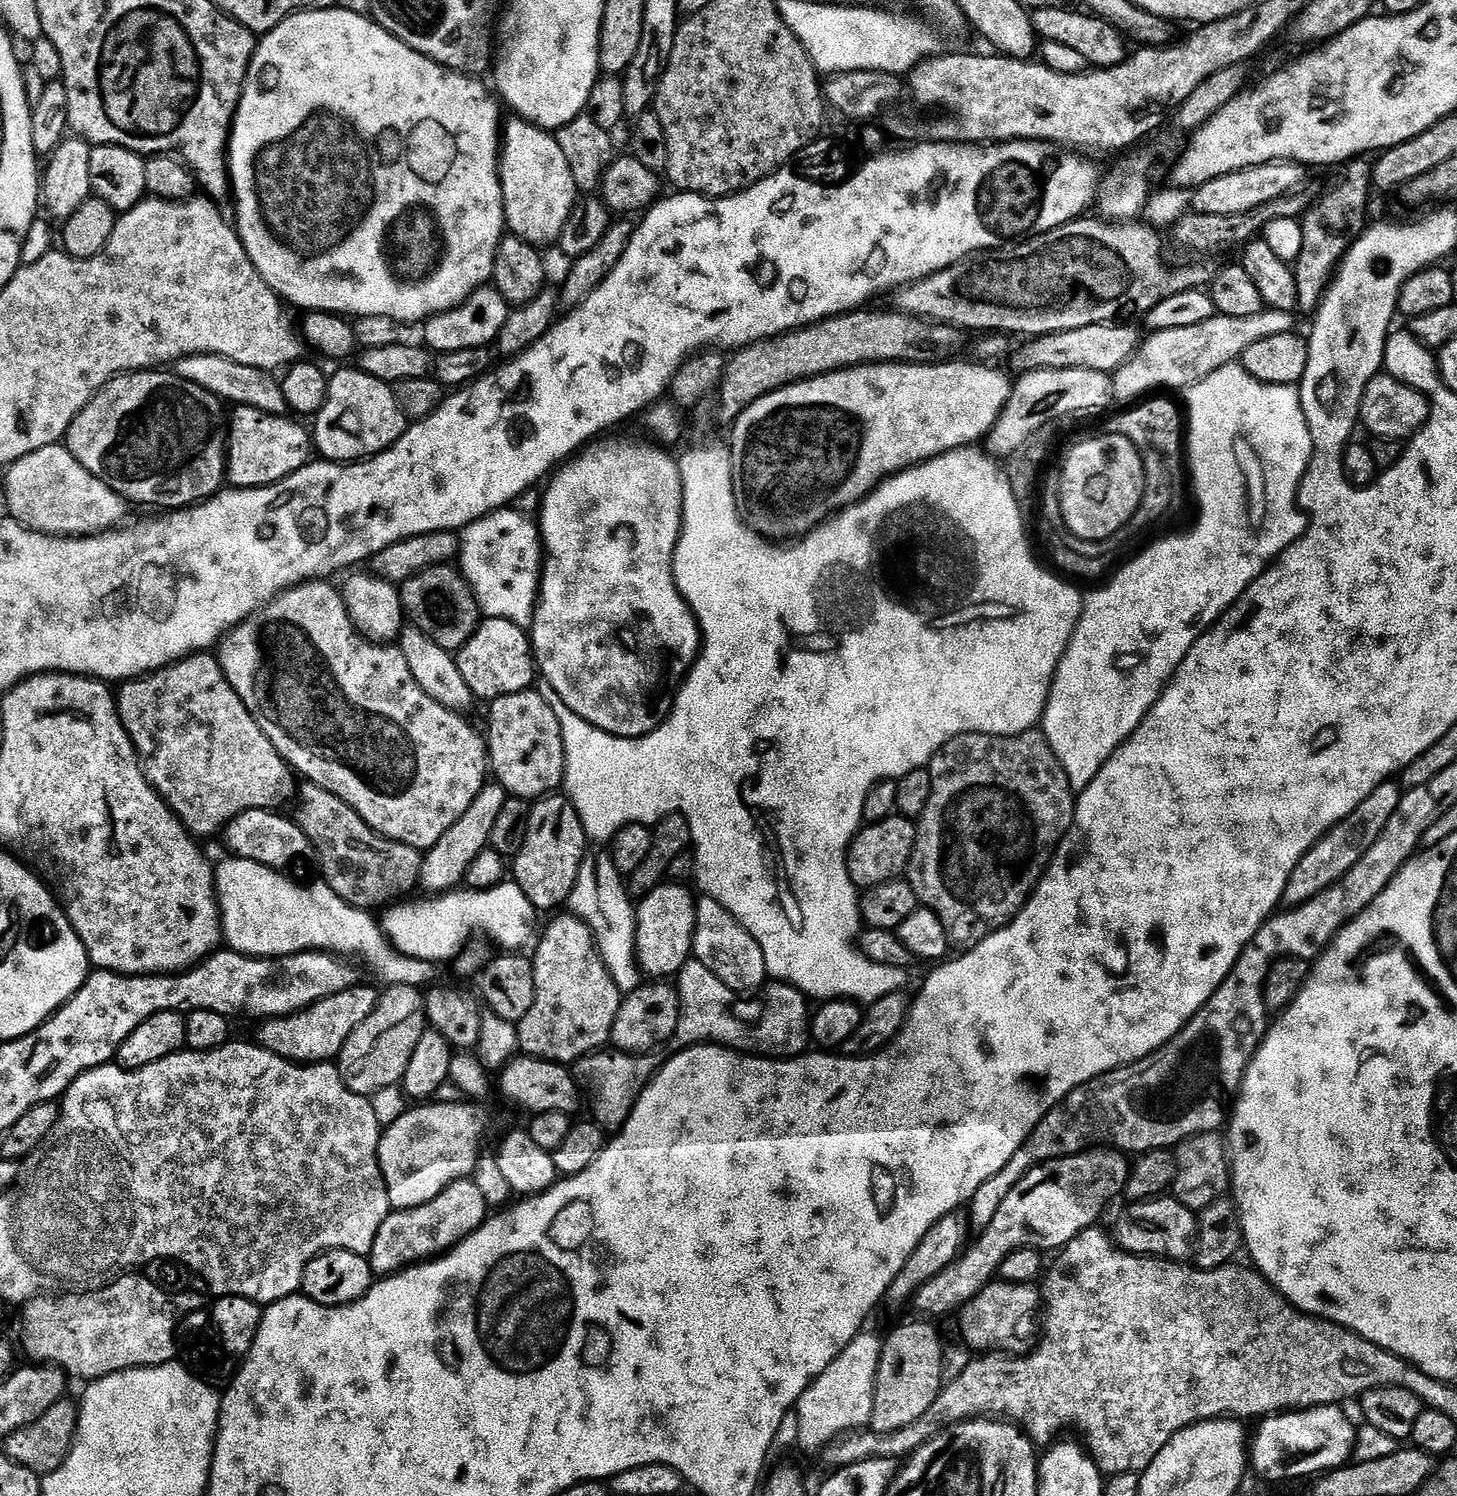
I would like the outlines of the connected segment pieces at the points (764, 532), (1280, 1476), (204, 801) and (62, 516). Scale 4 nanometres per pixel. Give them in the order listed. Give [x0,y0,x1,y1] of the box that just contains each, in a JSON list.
[[730,362,1013,538],[1250,1404,1357,1480],[115,650,297,837],[4,443,126,536]]

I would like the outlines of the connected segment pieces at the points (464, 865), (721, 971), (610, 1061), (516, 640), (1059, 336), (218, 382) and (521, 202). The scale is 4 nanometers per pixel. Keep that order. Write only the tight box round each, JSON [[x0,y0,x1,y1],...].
[[419,782,509,894],[692,895,769,994],[574,1050,658,1134],[455,619,538,702],[1020,322,1142,374],[174,354,289,416],[500,118,578,246]]

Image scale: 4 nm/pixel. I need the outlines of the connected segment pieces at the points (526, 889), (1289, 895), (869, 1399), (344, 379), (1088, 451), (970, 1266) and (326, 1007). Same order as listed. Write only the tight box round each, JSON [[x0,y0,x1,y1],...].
[[514,794,590,913],[1283,782,1402,906],[794,1330,884,1450],[314,370,406,462],[1059,434,1144,541],[910,1150,1130,1318],[259,982,381,1064]]

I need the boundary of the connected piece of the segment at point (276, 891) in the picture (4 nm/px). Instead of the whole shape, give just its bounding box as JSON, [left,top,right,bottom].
[215,858,444,990]

